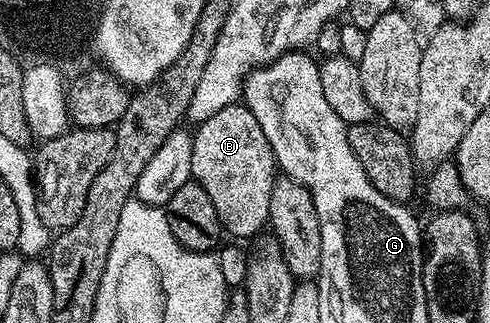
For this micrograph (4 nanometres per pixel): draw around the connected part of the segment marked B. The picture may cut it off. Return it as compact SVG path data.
M236 103L229 107L221 107L217 115L209 115L209 119L198 122L194 130L191 146L193 155L191 156L191 176L209 194L209 199L213 199L213 208L219 216L220 226L227 229L235 237L251 237L254 233L262 234L268 224L269 199L273 193L273 183L277 176L277 166L275 156L269 147L269 139L265 139L265 131L261 131L261 123L253 119L253 111L249 111L247 106Z

